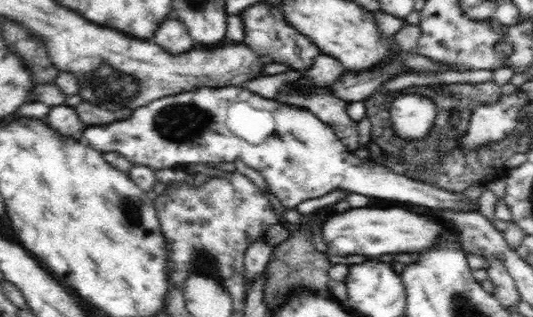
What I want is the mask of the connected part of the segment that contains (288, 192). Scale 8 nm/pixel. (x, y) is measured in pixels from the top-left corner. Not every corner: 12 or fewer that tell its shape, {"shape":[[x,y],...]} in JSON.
{"shape":[[242,86],[84,126],[153,171],[245,165],[285,208],[335,189],[479,211],[359,159],[302,107]]}

